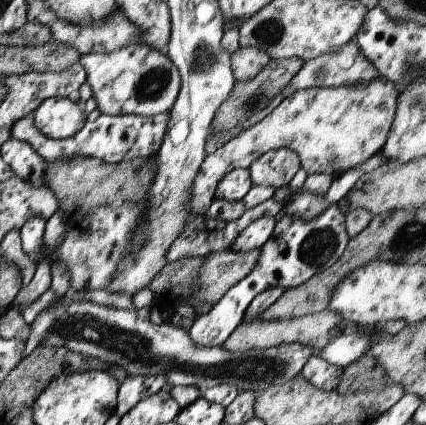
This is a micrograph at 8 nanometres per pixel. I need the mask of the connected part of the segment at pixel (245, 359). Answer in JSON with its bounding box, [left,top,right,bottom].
[25,265,315,393]

